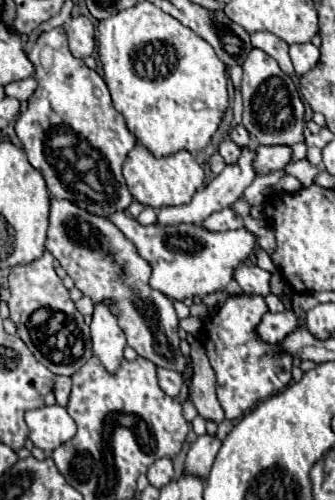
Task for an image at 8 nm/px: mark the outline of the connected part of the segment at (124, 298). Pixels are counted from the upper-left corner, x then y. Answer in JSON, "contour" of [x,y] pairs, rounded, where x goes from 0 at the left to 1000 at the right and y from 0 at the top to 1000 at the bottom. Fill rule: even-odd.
{"contour":[[[158,394],[134,498],[182,526],[200,550],[248,590],[278,598],[278,606],[307,598],[331,602],[337,622],[355,630],[355,654],[367,654],[379,686],[409,710],[439,714],[469,734],[546,746],[558,714],[534,698],[534,638],[516,602],[445,574],[445,526],[409,510],[397,486],[325,438],[272,430],[194,398],[176,402]]]}

